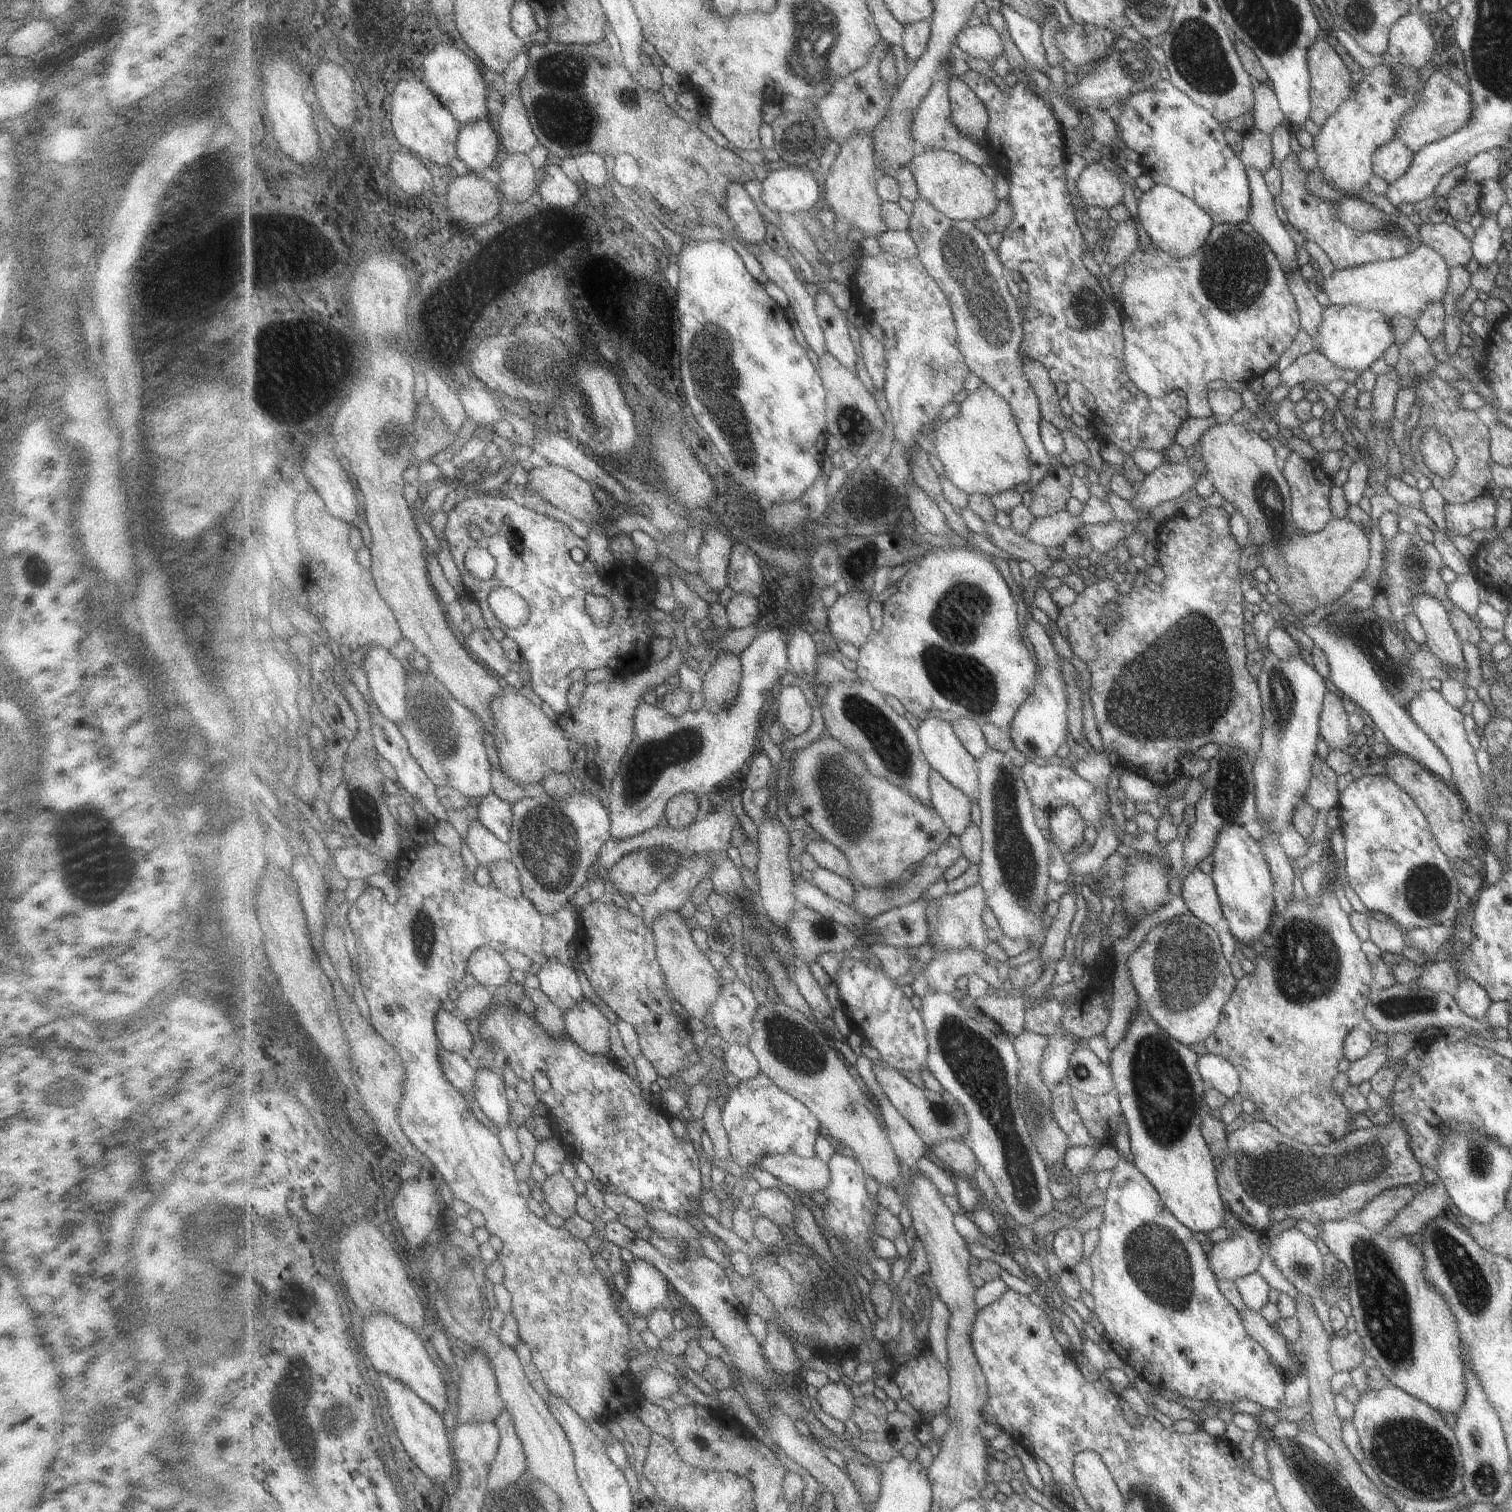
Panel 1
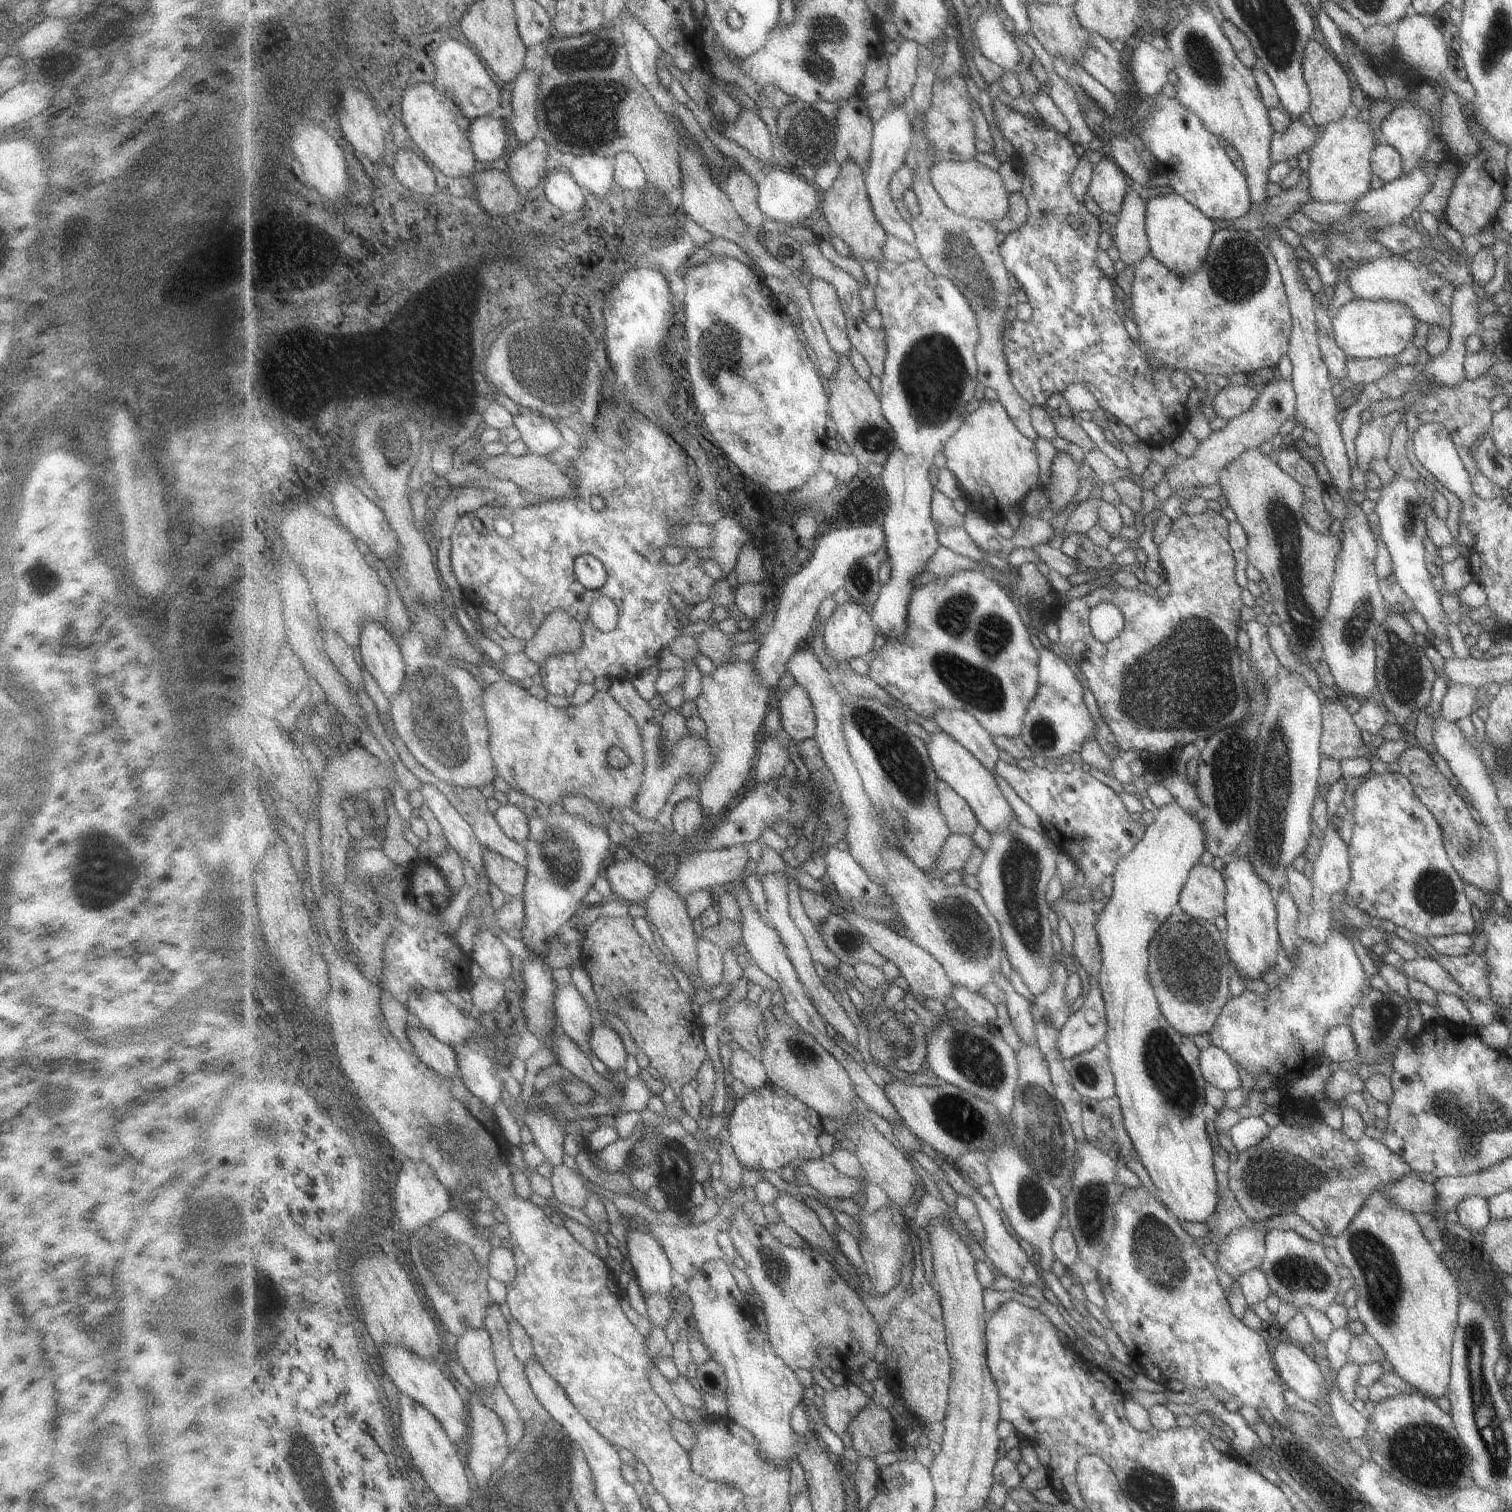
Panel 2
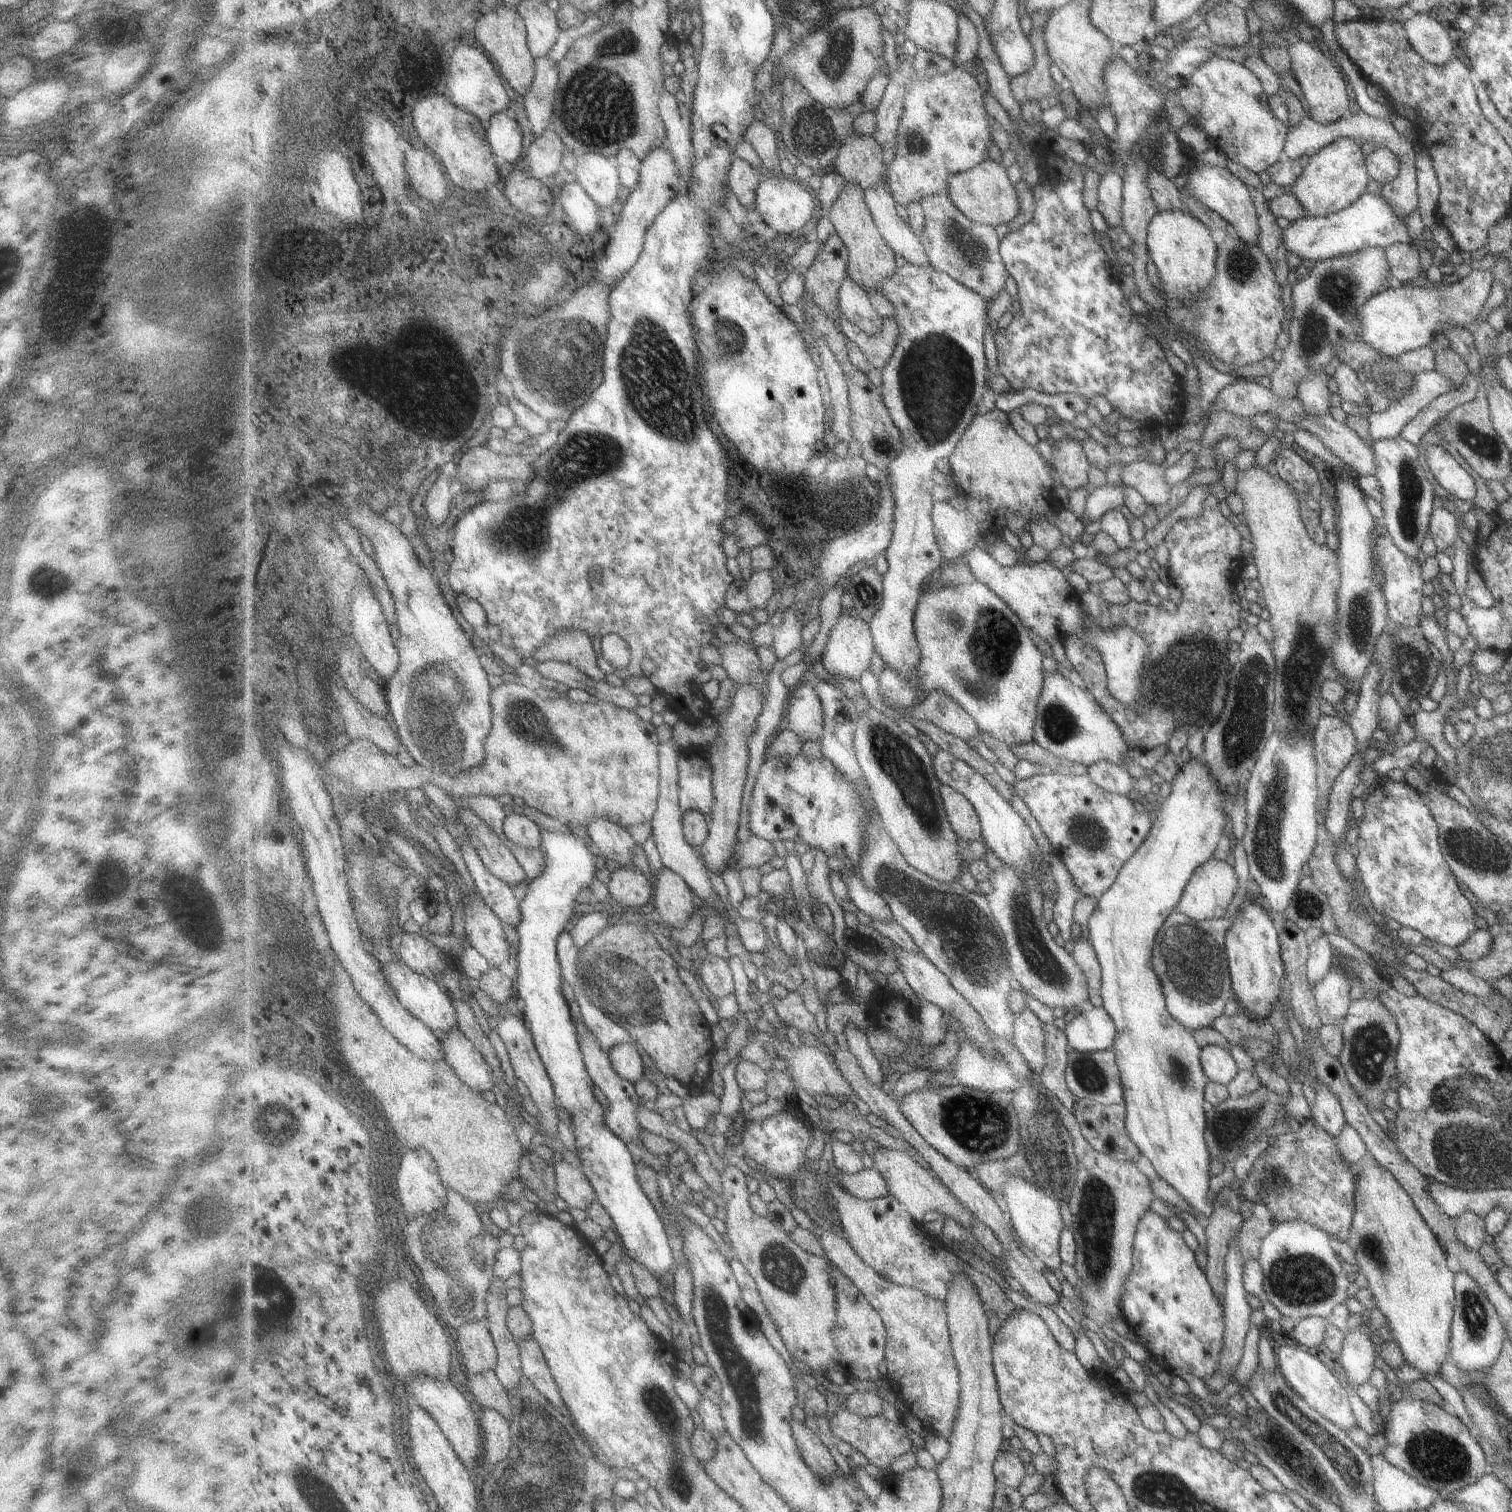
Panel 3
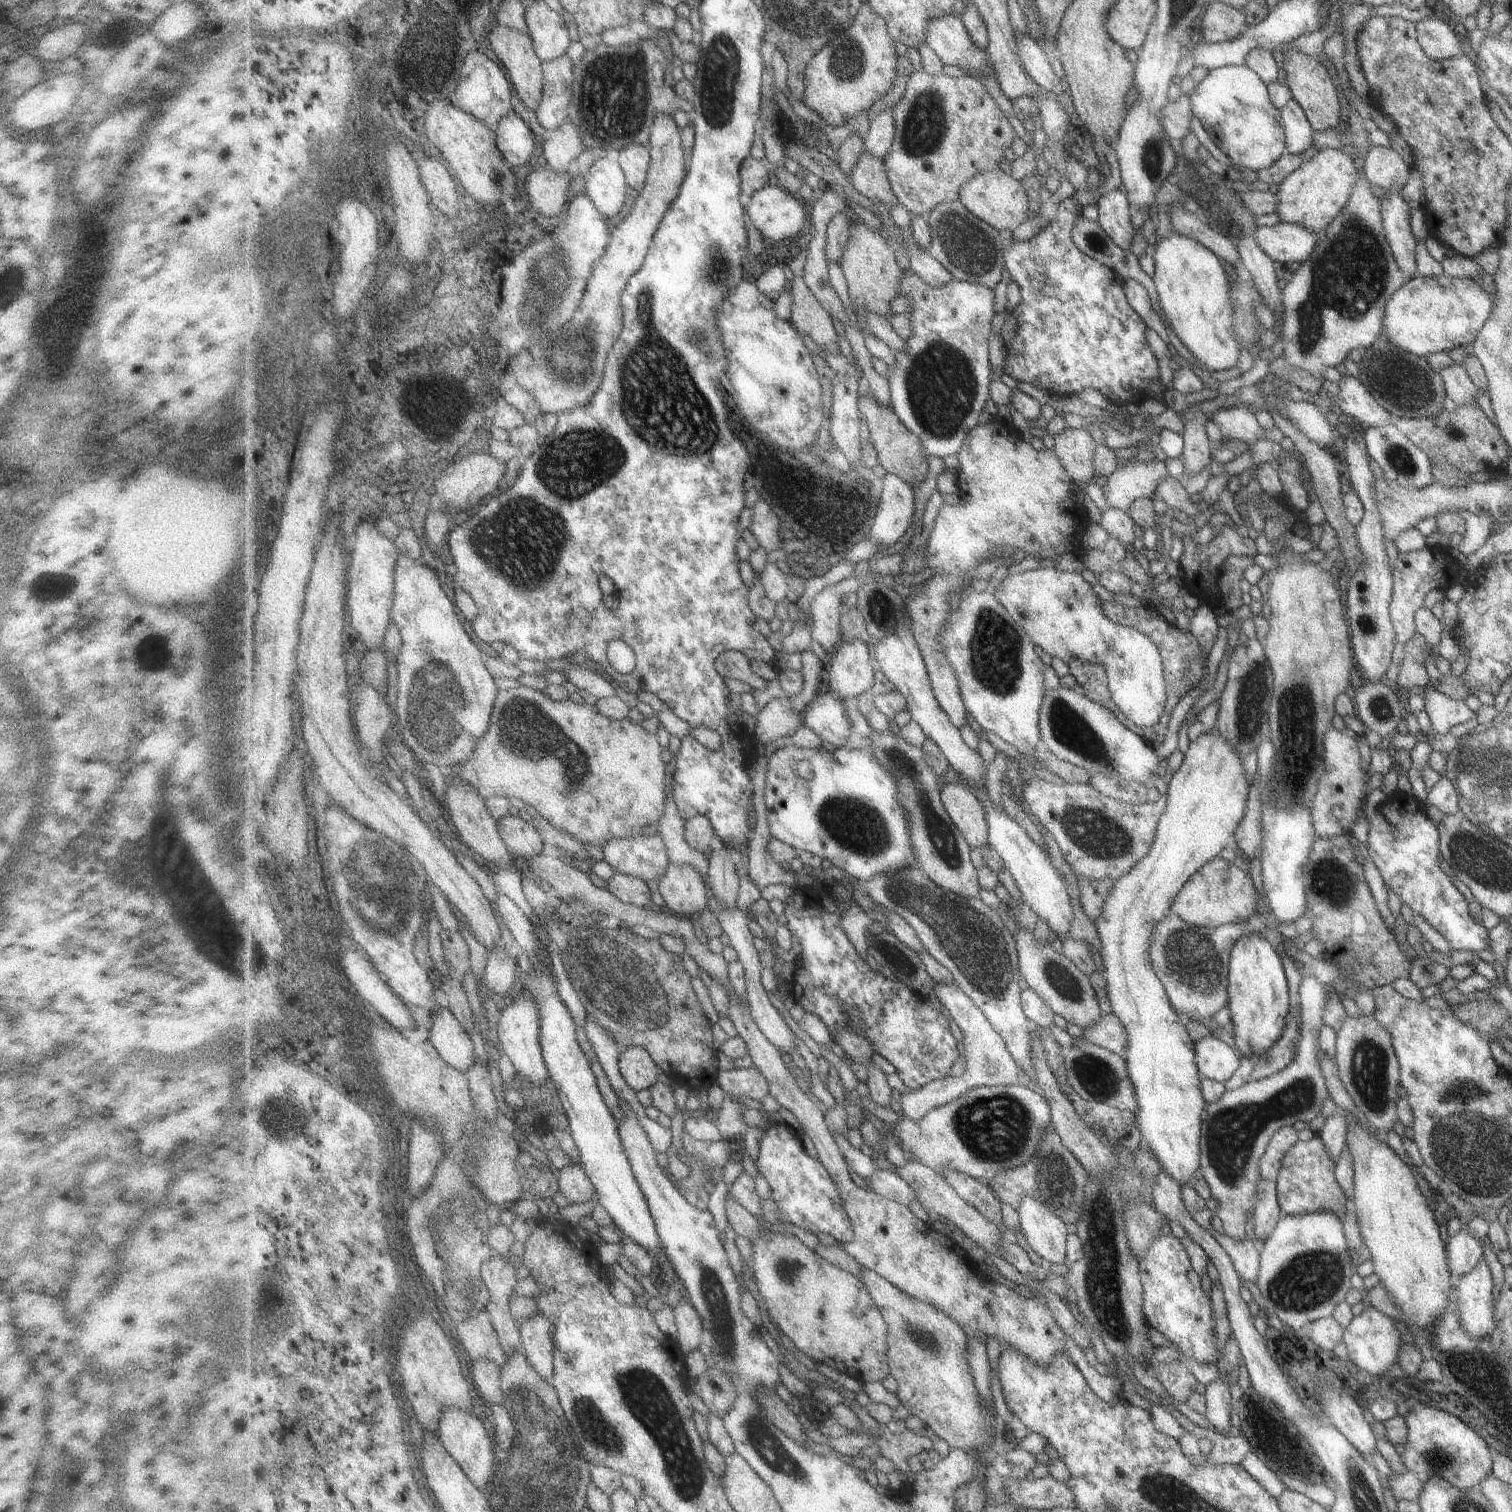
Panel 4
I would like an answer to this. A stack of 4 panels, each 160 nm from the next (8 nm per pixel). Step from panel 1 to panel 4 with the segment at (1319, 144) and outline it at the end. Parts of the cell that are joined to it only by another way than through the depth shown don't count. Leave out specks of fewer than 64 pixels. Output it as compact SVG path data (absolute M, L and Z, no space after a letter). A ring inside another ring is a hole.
M1319 149L1278 184L1274 194L1276 205L1273 213L1282 223L1296 224L1310 231L1321 232L1341 210L1349 196L1350 186L1356 177L1354 164L1354 160L1339 149Z

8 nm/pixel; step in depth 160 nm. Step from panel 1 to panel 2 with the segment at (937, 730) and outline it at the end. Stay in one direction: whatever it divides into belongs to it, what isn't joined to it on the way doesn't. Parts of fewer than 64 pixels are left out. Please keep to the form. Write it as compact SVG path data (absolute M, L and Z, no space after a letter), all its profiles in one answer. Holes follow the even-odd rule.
M943 730L929 734L928 742L929 758L939 780L944 780L953 787L969 804L977 815L978 821L990 833L1005 831L1014 818L1013 810L1003 796L993 772L984 766L970 750L967 750L960 742L957 742L948 732Z

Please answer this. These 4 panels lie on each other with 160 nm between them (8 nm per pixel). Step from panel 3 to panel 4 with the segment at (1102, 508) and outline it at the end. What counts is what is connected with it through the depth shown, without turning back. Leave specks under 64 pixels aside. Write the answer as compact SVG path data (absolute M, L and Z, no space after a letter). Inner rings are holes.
M1158 459L1150 461L1120 461L1117 470L1107 479L1108 484L1103 489L1105 502L1111 507L1129 510L1137 499L1152 499L1158 484L1168 475L1165 463Z

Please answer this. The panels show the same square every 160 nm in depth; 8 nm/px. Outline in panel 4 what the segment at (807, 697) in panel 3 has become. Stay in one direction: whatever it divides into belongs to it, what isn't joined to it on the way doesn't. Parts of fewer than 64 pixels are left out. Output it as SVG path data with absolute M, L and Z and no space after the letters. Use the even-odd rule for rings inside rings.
M825 689L819 692L816 700L806 706L802 717L805 726L819 735L821 740L837 748L846 746L852 718L841 698L835 698L831 691Z

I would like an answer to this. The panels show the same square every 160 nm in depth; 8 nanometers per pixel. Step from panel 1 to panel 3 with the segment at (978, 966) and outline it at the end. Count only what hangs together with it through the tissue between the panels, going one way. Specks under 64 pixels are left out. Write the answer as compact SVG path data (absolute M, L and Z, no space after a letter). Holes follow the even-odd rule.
M1031 1010L1016 1016L1013 1044L1038 1078L1041 1078L1046 1059L1044 1025L1044 1022Z

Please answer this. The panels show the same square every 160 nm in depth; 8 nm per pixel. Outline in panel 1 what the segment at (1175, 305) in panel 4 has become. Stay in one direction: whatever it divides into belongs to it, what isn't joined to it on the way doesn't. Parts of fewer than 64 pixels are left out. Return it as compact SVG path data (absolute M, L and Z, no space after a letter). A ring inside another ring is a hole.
M1155 184L1142 194L1138 200L1137 215L1151 243L1177 258L1191 256L1200 250L1208 239L1209 230L1214 226L1207 212L1197 207L1187 195L1163 184Z

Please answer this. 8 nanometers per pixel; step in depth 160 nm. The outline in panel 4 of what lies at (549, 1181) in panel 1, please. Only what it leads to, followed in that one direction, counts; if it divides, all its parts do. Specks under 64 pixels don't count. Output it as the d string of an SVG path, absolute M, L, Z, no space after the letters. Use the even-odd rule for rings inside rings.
M581 1164L559 1170L558 1183L560 1193L569 1203L584 1203L596 1195L596 1186Z

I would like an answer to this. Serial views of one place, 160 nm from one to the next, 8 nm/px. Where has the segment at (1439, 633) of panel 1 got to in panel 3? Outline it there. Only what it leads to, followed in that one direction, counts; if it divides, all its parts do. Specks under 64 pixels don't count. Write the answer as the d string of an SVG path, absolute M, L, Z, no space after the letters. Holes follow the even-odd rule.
M1398 434L1389 438L1376 440L1370 446L1375 459L1374 477L1379 485L1381 500L1379 502L1383 515L1379 519L1379 524L1385 527L1387 533L1391 537L1391 542L1395 548L1402 550L1410 559L1420 559L1420 544L1422 543L1424 534L1428 532L1428 520L1431 511L1434 509L1433 486L1427 480L1427 469L1421 461L1421 446L1412 445L1410 442L1403 440Z

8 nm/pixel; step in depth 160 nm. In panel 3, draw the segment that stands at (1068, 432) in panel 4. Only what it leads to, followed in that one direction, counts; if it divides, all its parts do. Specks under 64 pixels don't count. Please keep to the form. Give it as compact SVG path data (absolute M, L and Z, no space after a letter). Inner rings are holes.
M1068 436L1052 445L1052 458L1057 480L1069 491L1085 487L1089 482L1090 460L1083 443Z

